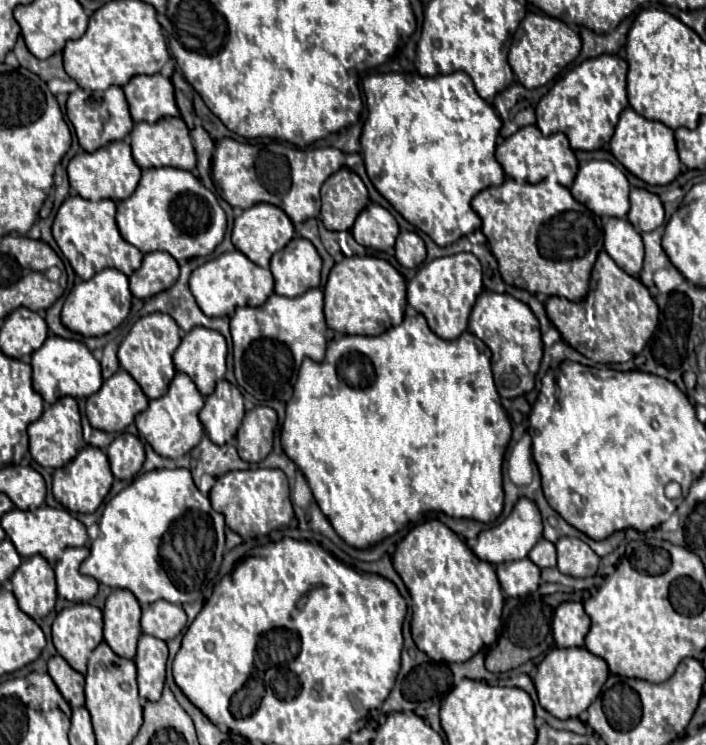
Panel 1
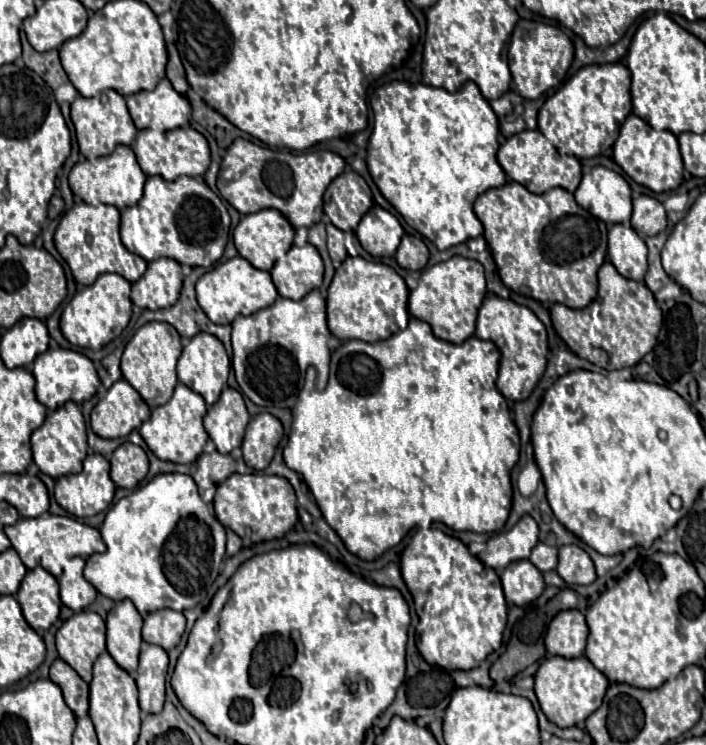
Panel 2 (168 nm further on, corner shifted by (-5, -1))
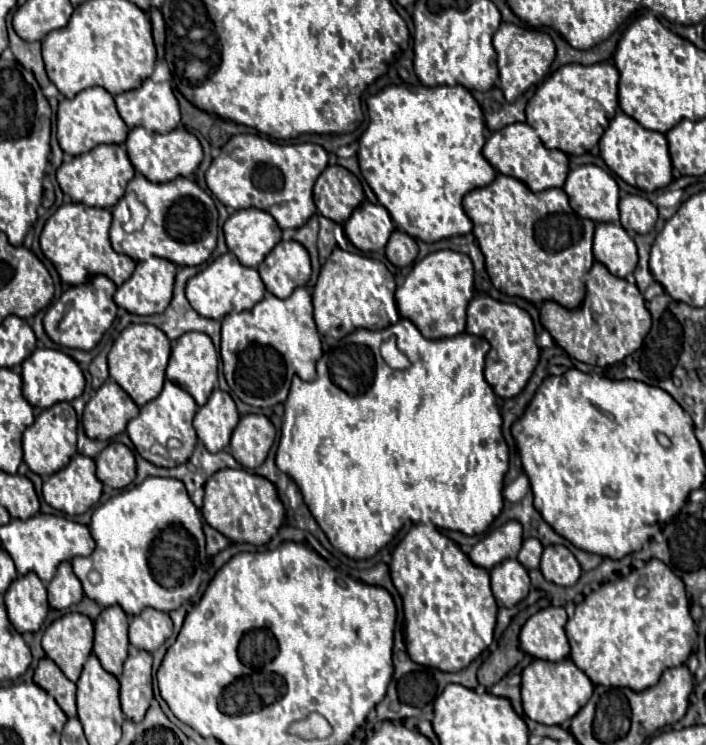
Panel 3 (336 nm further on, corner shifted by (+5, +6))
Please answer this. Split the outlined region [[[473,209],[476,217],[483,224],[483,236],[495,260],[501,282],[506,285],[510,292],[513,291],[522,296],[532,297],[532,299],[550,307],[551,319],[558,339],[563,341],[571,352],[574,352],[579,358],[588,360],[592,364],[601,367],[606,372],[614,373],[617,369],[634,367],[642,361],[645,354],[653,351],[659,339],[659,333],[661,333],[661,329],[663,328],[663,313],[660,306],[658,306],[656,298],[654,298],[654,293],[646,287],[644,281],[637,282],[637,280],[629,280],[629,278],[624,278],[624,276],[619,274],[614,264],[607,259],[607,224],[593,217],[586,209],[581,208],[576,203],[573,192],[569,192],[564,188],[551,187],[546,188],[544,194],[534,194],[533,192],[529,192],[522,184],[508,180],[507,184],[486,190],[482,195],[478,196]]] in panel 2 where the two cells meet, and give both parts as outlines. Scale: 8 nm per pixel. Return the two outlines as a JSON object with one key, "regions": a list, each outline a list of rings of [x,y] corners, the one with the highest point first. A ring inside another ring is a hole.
{"regions":[[[[507,181],[498,188],[486,190],[474,203],[474,212],[484,227],[483,236],[495,260],[501,282],[511,292],[551,306],[564,304],[581,309],[592,304],[597,296],[597,272],[607,259],[607,224],[589,214],[576,203],[573,192],[564,188],[546,188],[544,194],[534,194],[518,182]]],[[[606,259],[598,270],[597,278],[599,280],[597,296],[590,306],[574,309],[555,303],[549,306],[549,309],[558,339],[563,341],[571,352],[574,352],[579,358],[601,367],[606,372],[614,373],[617,369],[634,367],[642,361],[645,354],[653,351],[663,328],[663,313],[654,298],[654,293],[646,287],[646,283],[624,278],[609,259]]]]}

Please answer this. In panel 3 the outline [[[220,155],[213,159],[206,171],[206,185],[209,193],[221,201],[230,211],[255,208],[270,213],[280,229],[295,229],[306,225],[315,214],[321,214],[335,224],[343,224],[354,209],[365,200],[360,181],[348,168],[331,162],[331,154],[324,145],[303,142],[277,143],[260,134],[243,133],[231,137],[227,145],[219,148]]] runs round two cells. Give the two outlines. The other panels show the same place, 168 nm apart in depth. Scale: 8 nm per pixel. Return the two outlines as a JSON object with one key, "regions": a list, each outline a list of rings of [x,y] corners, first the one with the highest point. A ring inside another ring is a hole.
{"regions":[[[[243,133],[231,137],[227,145],[219,148],[220,155],[213,159],[206,171],[206,185],[209,193],[221,201],[230,211],[255,208],[270,213],[280,229],[295,229],[306,225],[309,219],[318,214],[313,201],[313,187],[320,173],[331,163],[331,154],[324,145],[303,142],[277,143],[260,134]]],[[[331,162],[320,173],[313,187],[313,201],[318,214],[335,224],[343,224],[365,200],[360,181],[348,168]]]]}

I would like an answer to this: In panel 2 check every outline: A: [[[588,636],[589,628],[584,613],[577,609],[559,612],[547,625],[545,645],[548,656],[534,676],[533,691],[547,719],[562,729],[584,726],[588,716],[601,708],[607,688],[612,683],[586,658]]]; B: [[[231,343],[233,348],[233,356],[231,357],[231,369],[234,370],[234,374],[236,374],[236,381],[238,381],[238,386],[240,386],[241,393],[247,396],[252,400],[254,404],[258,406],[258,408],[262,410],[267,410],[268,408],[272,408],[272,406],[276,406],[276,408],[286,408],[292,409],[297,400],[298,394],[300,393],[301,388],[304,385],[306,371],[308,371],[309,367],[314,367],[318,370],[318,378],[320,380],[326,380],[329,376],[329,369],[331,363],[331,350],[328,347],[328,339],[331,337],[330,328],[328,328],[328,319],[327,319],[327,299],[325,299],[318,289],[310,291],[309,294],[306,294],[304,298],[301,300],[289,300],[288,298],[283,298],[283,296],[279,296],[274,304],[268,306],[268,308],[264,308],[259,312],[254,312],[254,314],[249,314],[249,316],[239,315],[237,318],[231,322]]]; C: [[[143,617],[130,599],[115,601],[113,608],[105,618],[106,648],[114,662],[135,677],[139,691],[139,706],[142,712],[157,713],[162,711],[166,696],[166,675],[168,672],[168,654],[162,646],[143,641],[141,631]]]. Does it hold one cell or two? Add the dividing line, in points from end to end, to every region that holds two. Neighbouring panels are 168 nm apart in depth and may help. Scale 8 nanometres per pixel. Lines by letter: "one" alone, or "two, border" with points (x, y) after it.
A: two, border (584, 655), (564, 657), (562, 655), (550, 654), (548, 656)
B: one
C: two, border (143, 641), (140, 645), (138, 664), (134, 676)

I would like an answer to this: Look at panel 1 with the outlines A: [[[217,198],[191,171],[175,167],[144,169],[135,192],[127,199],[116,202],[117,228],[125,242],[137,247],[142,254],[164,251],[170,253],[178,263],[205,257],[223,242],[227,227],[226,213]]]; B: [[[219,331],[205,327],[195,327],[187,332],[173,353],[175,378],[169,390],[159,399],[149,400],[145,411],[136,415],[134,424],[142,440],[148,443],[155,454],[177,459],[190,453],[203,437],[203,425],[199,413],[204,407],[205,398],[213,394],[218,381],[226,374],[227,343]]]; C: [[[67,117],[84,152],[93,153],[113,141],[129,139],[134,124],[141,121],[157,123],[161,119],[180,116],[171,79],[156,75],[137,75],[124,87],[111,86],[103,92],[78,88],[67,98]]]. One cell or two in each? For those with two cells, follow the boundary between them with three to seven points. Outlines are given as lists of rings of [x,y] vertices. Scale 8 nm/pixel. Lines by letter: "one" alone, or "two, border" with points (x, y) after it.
A: one
B: two, border (176, 372), (183, 372), (205, 397)
C: two, border (122, 88), (129, 114), (134, 123)

